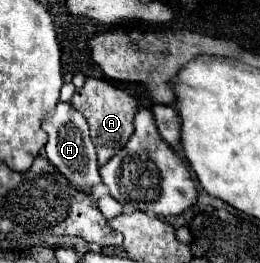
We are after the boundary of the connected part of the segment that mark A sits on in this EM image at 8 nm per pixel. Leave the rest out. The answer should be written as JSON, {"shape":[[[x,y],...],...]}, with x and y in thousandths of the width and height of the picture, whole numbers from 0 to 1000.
{"shape":[[[335,297],[327,327],[281,357],[273,395],[281,395],[288,418],[304,418],[335,449],[335,464],[350,479],[350,532],[358,532],[358,548],[373,563],[381,624],[396,631],[504,525],[504,510],[512,510],[512,441],[519,441],[519,418],[535,411],[527,380],[504,357],[488,357],[481,342],[435,327],[412,304]]]}

